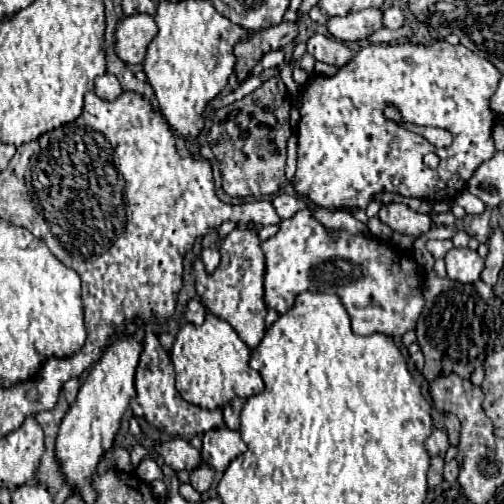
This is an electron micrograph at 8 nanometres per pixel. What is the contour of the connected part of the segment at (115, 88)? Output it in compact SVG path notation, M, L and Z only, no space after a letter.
M105 73L103 77L97 77L95 81L95 93L105 99L105 101L115 101L121 93L123 93L123 87L119 83L119 79L111 73Z

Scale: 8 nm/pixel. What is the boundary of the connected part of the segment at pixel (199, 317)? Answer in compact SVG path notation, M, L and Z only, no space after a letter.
M191 299L185 307L185 319L195 325L201 325L205 321L205 307L197 299Z

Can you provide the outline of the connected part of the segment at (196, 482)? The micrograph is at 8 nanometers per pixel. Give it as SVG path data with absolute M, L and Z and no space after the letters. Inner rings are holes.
M201 465L199 469L191 471L191 485L197 493L205 493L213 483L213 469L209 469L209 465Z

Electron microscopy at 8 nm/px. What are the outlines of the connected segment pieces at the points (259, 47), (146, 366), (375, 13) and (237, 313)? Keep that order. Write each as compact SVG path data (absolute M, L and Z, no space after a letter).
M283 21L281 25L261 29L257 33L251 33L249 39L239 41L233 49L233 53L237 57L237 63L233 69L237 81L243 83L247 77L251 77L253 67L261 61L263 55L267 55L275 49L283 49L295 37L297 37L297 23L285 23Z
M147 333L143 339L143 353L141 353L141 359L137 365L137 375L135 375L135 389L137 389L137 403L143 409L143 419L151 427L155 427L171 437L203 435L209 429L225 427L221 409L201 409L179 397L179 393L175 389L173 361L171 361L169 353L163 349L163 345L159 343L159 337L155 333Z
M363 9L357 13L351 13L349 17L331 17L327 21L329 33L345 43L357 43L371 33L379 31L383 27L381 23L383 11L381 9Z
M233 229L223 239L217 239L217 249L221 251L221 263L213 273L205 271L203 261L197 257L193 259L191 271L195 277L195 291L201 303L207 307L209 313L225 319L237 335L255 349L261 343L265 333L265 253L261 249L261 239L251 231Z

